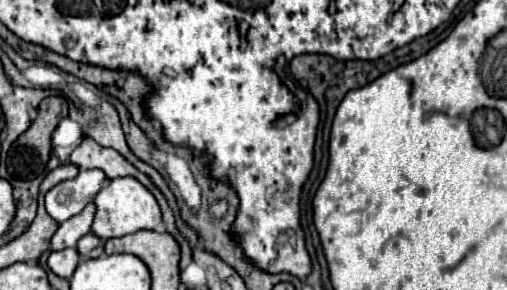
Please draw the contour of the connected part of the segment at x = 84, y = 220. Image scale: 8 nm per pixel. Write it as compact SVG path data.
M89 203L79 215L63 221L51 239L51 249L57 251L57 249L65 249L65 247L75 247L77 241L91 231L95 211L97 211L95 203Z

